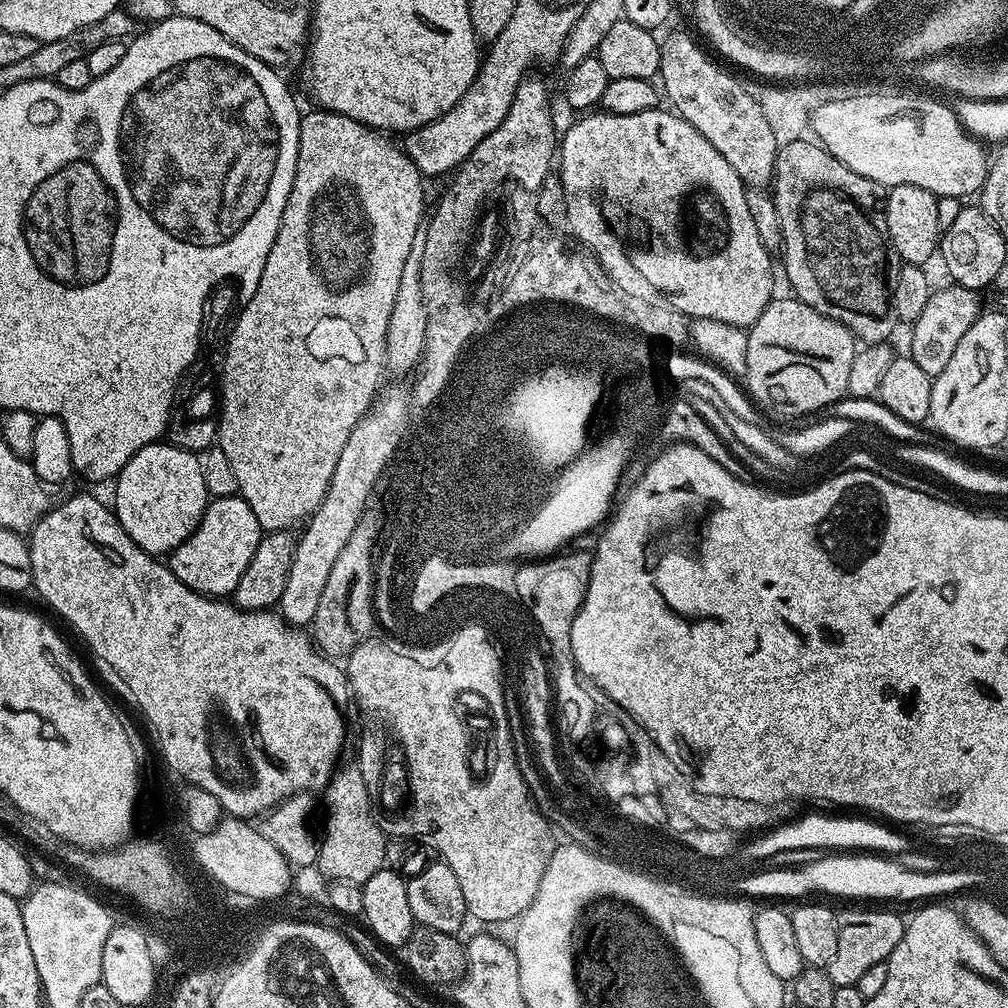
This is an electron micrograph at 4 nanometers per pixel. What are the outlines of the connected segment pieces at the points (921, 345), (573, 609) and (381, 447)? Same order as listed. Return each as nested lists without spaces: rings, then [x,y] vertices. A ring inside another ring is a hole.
[[[949,283],[948,288],[937,287],[932,293],[930,302],[922,314],[918,314],[916,321],[912,323],[913,346],[911,358],[918,362],[921,370],[935,377],[946,370],[946,365],[954,355],[958,342],[962,342],[962,334],[974,326],[974,322],[980,317],[982,305],[980,305],[981,293],[974,288],[963,288],[960,284]]]
[[[587,551],[567,552],[540,558],[535,562],[521,563],[516,569],[516,580],[518,596],[534,617],[535,627],[546,639],[553,640],[562,651],[571,653],[574,640],[570,630],[588,589],[592,557]]]
[[[392,388],[383,396],[384,393],[356,423],[350,438],[346,438],[346,446],[342,446],[342,454],[338,454],[338,466],[334,466],[324,501],[308,517],[303,525],[304,533],[296,540],[294,562],[278,605],[279,615],[293,626],[311,625],[314,610],[318,610],[326,586],[326,577],[334,568],[342,546],[349,544],[358,522],[365,515],[364,507],[372,496],[372,487],[379,482],[388,459],[395,454],[396,447],[401,447],[400,431],[408,424],[409,393],[405,389],[403,392],[400,388]]]

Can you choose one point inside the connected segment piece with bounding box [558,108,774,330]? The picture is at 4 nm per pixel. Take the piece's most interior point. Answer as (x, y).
(658, 161)

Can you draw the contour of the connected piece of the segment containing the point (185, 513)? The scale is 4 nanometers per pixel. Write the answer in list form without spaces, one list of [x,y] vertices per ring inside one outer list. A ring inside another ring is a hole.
[[[157,442],[138,450],[114,480],[114,511],[122,530],[134,538],[137,546],[157,558],[172,553],[192,536],[210,499],[199,455],[187,452],[183,446],[175,448],[164,443]]]

